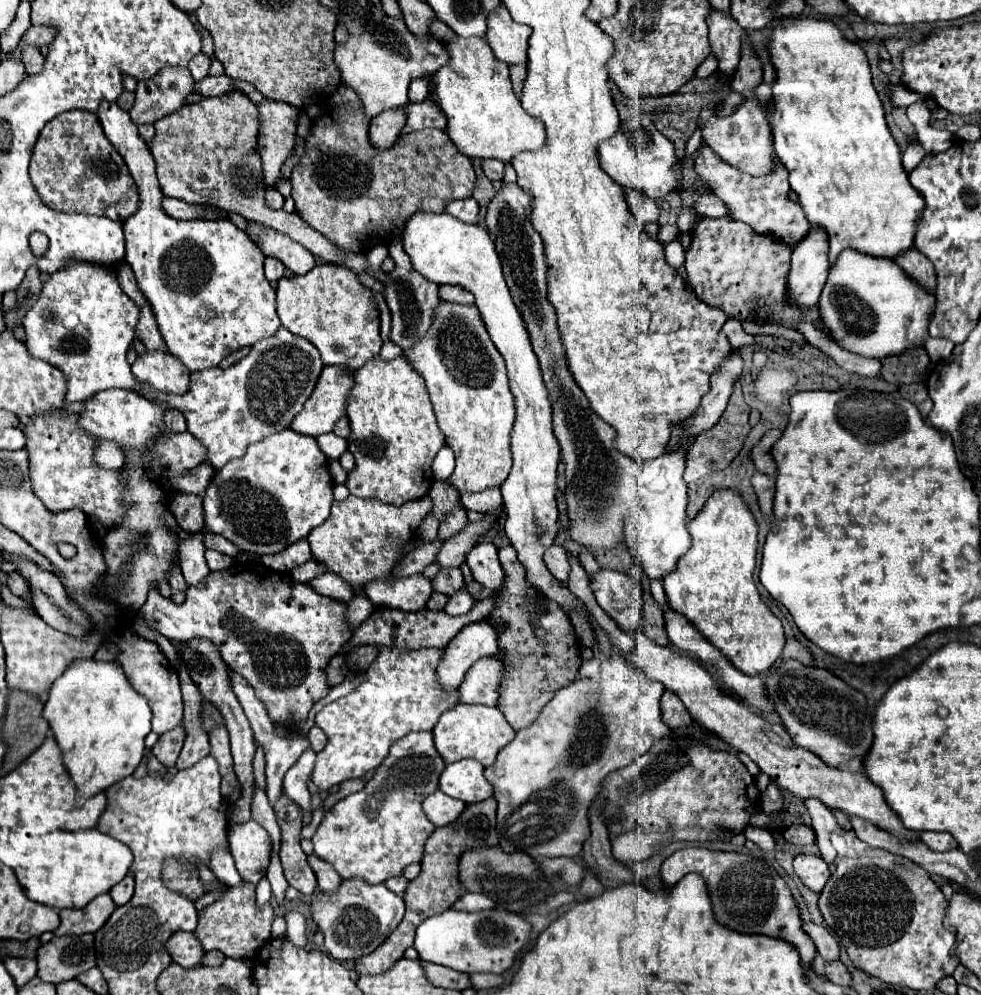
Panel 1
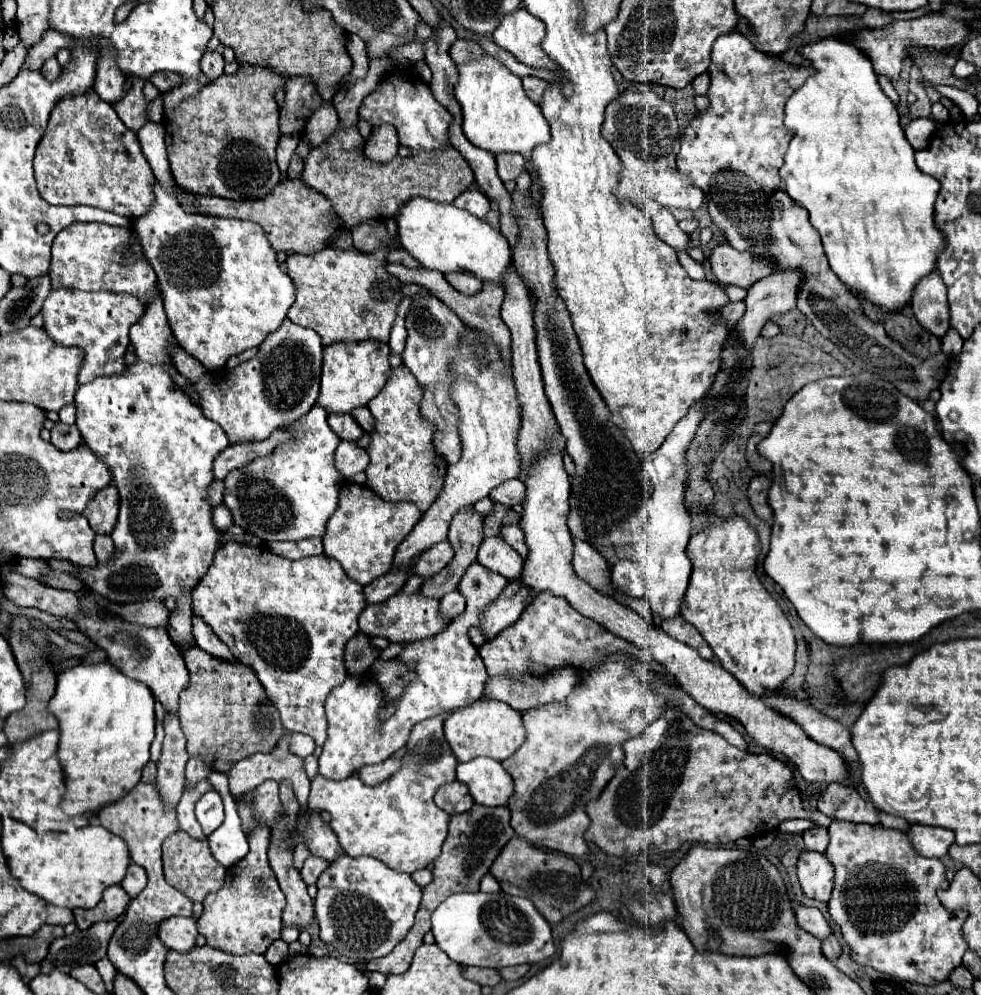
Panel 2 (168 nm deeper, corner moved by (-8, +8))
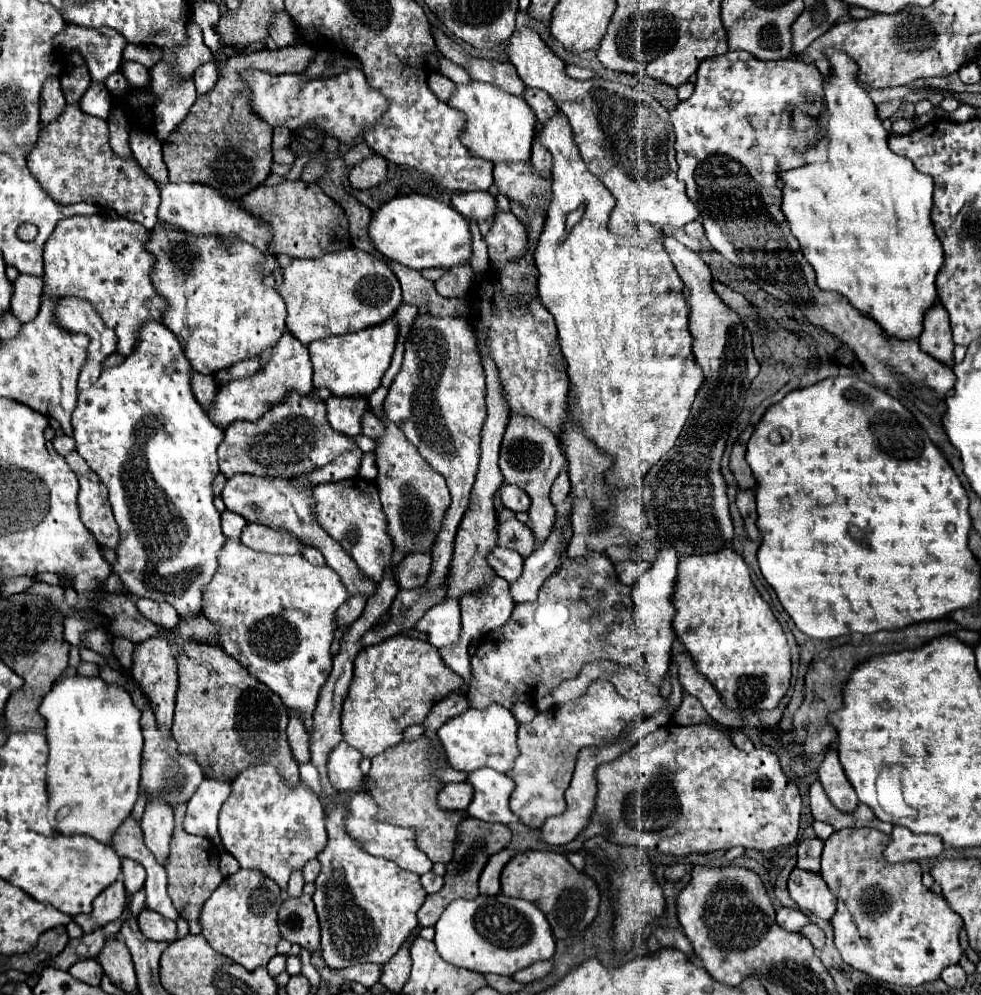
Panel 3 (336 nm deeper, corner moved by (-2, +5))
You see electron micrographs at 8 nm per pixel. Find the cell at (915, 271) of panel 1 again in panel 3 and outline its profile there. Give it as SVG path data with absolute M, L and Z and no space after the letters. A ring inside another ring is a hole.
M935 303L931 309L925 311L923 331L917 341L925 353L953 367L953 347L955 345L951 339L949 315L941 303Z

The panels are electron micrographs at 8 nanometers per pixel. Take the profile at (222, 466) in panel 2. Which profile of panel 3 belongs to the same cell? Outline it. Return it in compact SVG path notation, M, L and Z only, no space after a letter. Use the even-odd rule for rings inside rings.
M313 395L309 399L289 399L289 403L281 403L281 407L273 407L267 411L257 423L233 423L233 427L225 429L225 439L219 445L219 471L229 479L237 473L251 473L251 475L265 475L265 477L297 477L301 473L319 469L333 461L337 455L355 447L353 439L345 439L345 435L337 435L327 419L325 419L325 403L317 403Z

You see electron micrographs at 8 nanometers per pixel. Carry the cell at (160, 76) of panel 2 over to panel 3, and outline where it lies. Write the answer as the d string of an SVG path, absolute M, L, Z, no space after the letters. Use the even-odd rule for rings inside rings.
M125 61L125 63L121 65L121 71L123 71L123 75L127 77L127 81L129 81L133 87L145 87L145 85L151 81L147 67L143 67L141 63Z

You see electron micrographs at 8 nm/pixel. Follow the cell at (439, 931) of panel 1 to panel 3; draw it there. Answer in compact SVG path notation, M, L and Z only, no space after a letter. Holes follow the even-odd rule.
M503 893L451 901L435 923L433 943L441 959L451 965L497 975L513 975L537 961L551 959L555 953L555 939L545 915L533 903Z

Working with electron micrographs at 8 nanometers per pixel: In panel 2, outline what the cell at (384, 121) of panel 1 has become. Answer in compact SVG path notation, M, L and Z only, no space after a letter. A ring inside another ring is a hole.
M383 124L375 128L369 136L369 146L365 144L365 156L369 156L375 164L387 164L391 162L399 152L399 140L393 126Z

